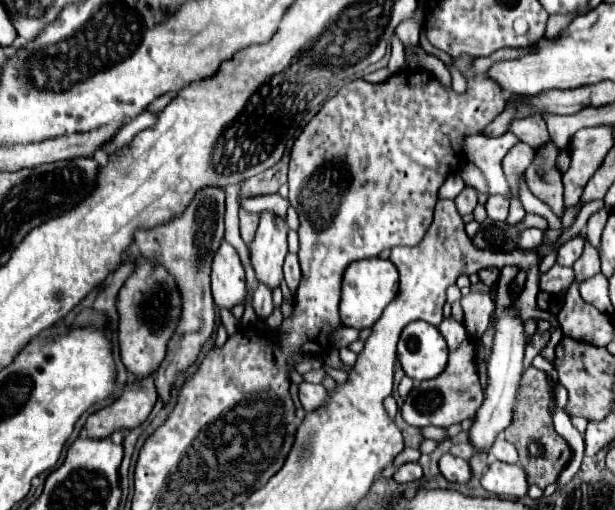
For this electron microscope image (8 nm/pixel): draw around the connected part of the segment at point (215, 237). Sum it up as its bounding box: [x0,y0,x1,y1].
[134,186,224,402]

